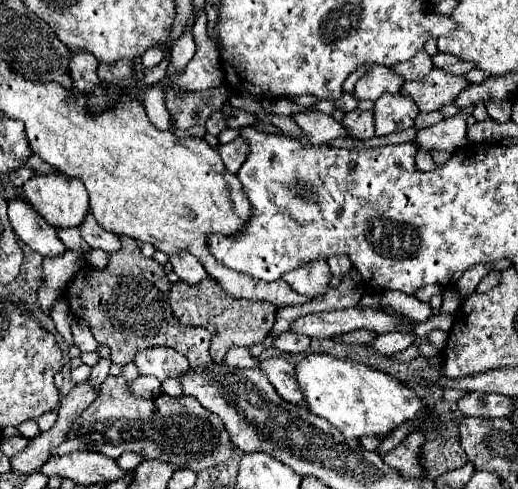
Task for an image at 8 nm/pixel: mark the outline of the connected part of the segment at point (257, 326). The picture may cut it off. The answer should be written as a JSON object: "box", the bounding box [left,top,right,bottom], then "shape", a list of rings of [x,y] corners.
{"box":[169,277,277,363],"shape":[[[205,277],[203,283],[197,283],[197,285],[175,281],[173,287],[171,287],[171,293],[169,293],[169,303],[171,303],[171,309],[173,309],[175,319],[179,323],[183,323],[183,325],[201,325],[213,335],[213,339],[211,339],[211,357],[217,363],[223,361],[225,353],[231,347],[247,347],[249,349],[249,347],[261,345],[265,341],[267,333],[273,327],[273,319],[275,319],[275,311],[277,311],[277,307],[269,301],[249,301],[249,299],[235,299],[235,297],[227,295],[223,291],[223,287],[213,277]]]}

